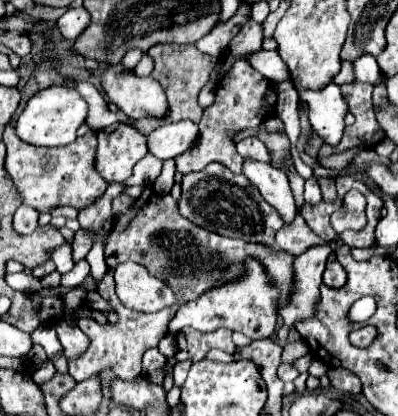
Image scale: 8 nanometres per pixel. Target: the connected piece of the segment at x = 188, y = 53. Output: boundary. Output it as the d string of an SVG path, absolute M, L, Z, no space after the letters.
M157 44L147 50L147 54L153 58L155 68L153 68L153 78L163 86L167 102L169 102L169 114L165 118L139 118L131 120L131 126L135 130L141 130L141 134L149 136L155 128L169 124L169 122L179 122L179 120L191 120L199 122L203 108L197 104L197 94L205 86L205 82L211 76L211 70L217 66L217 60L195 50L191 44L177 46L177 44Z

